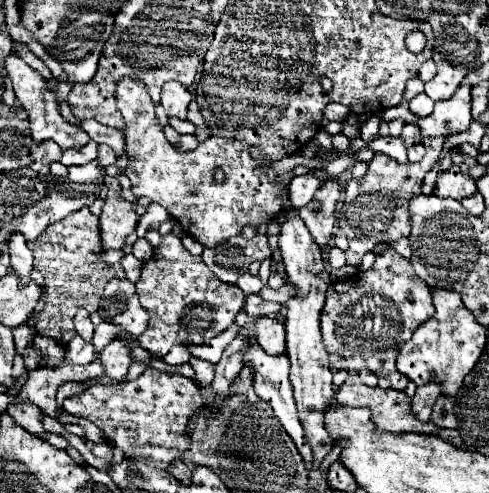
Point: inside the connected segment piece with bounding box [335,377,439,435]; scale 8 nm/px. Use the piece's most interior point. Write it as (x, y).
(391, 409)

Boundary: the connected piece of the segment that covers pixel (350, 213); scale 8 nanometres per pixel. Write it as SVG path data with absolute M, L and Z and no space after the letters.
M425 137L423 145L425 145L427 153L425 153L423 161L419 163L400 165L385 153L375 153L365 177L359 181L355 181L355 179L349 181L349 187L345 191L345 203L339 209L339 227L345 231L345 235L349 239L349 249L345 251L349 265L359 265L363 255L381 241L389 243L389 241L395 241L397 237L409 237L409 233L411 233L409 201L411 201L411 197L421 193L423 177L439 161L443 143L445 143L445 139Z

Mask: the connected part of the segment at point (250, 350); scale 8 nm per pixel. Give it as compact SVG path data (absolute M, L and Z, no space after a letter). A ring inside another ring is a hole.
M249 341L249 345L245 345L241 349L241 355L243 355L243 365L249 365L251 371L253 371L253 387L255 387L255 393L267 401L271 405L271 409L275 411L275 417L281 421L283 429L287 431L287 435L293 439L297 451L301 453L303 461L305 461L305 467L311 469L313 465L313 453L311 453L311 447L307 443L307 437L305 437L305 431L299 423L299 417L297 417L297 407L295 407L295 401L293 401L293 389L291 389L291 381L289 381L289 359L287 359L287 353L281 353L277 357L271 357L271 355L265 355L265 351L259 347L257 341Z

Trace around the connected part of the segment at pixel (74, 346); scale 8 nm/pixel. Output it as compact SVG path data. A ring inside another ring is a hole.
M75 335L71 339L71 343L67 345L67 353L65 353L65 363L71 365L87 365L95 359L95 347L93 343L81 339L79 335Z

